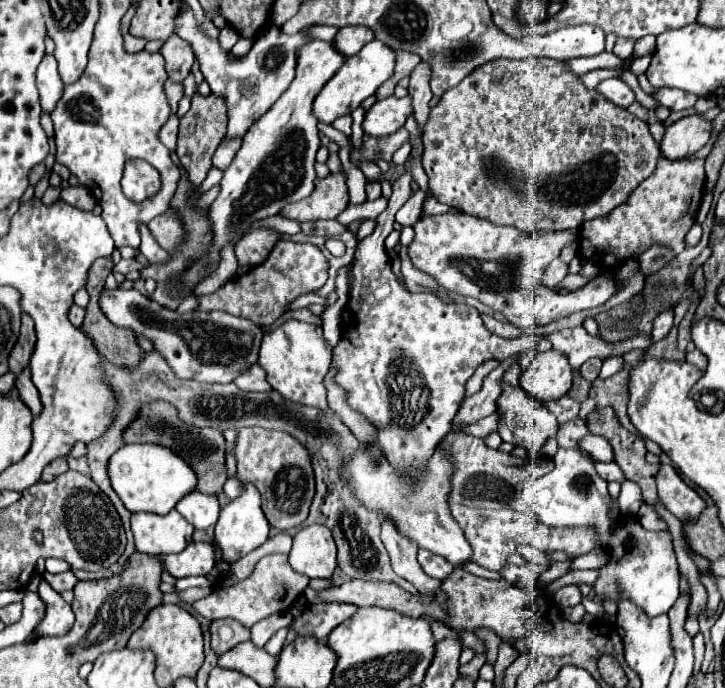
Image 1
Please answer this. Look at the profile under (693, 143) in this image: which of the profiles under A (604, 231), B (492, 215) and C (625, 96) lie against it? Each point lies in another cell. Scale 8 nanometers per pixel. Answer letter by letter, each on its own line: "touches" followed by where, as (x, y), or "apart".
A: touches (677, 159)
B: touches (660, 149)
C: apart

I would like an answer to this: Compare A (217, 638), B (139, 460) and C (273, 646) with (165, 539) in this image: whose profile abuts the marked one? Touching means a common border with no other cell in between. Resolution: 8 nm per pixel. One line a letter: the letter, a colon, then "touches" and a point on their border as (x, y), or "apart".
A: apart
B: touches (154, 513)
C: apart

